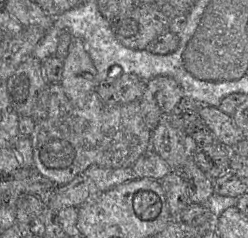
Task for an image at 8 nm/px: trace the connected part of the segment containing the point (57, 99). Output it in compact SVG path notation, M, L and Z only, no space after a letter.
M60 83L50 84L47 118L36 121L30 136L34 169L57 187L71 182L90 166L132 167L151 148L151 130L146 126L140 101L109 106L93 92L82 107L69 100Z

